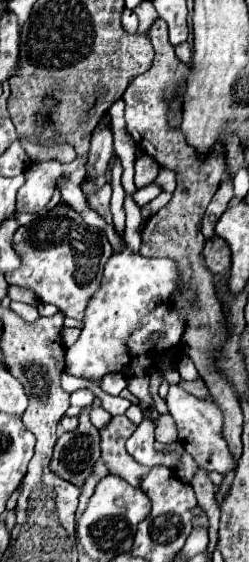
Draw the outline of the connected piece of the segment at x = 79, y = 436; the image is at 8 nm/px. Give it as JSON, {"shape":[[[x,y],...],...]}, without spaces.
{"shape":[[[90,407],[82,411],[80,425],[74,431],[58,437],[50,461],[50,471],[58,473],[76,487],[84,487],[86,479],[94,471],[96,461],[100,459],[100,433],[90,423],[88,413]]]}

